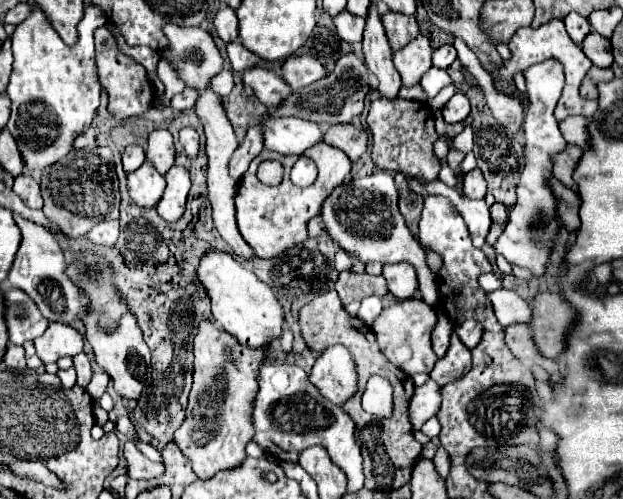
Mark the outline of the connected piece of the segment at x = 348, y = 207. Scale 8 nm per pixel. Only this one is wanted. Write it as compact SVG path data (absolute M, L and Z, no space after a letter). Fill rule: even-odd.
M378 172L364 178L352 178L350 182L334 188L332 194L322 204L320 218L332 242L364 264L368 262L394 264L406 260L412 266L416 266L419 291L423 300L432 307L441 306L442 299L438 292L436 276L428 268L424 250L412 238L412 232L408 230L398 210L398 190L394 186L392 174Z

